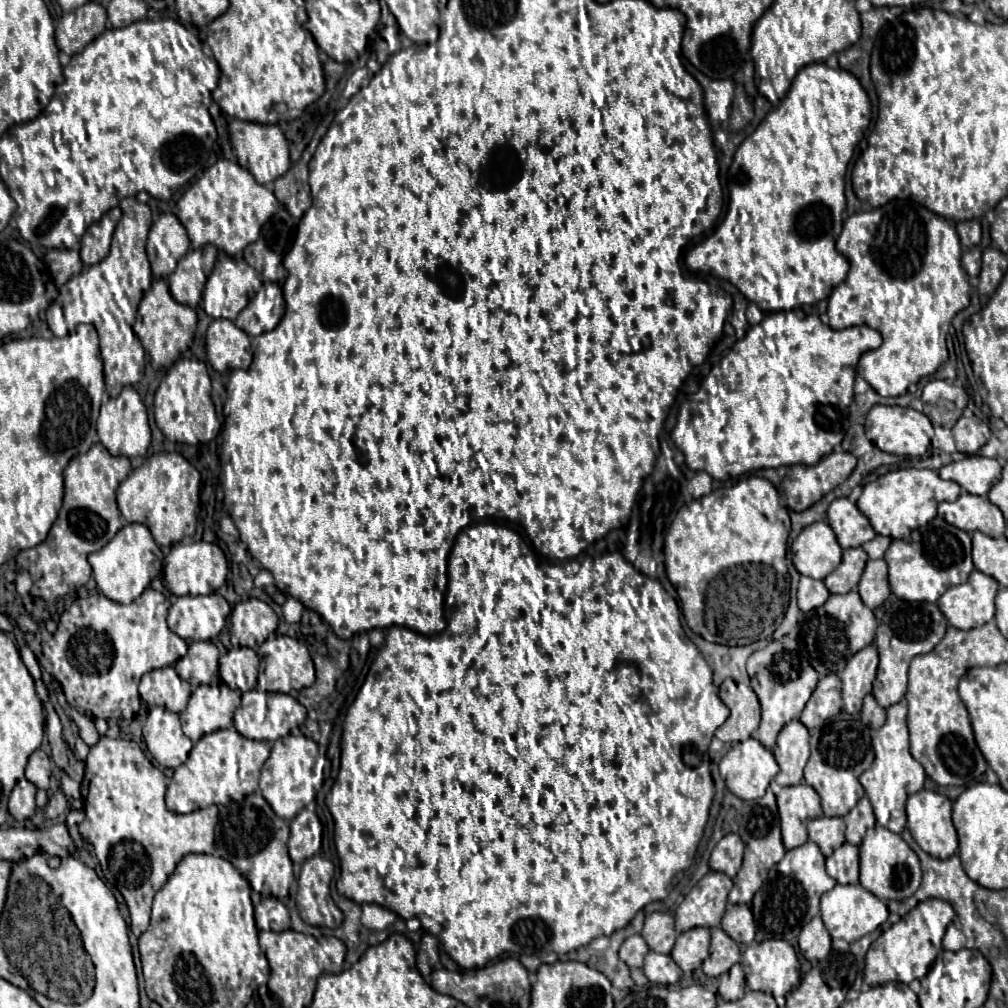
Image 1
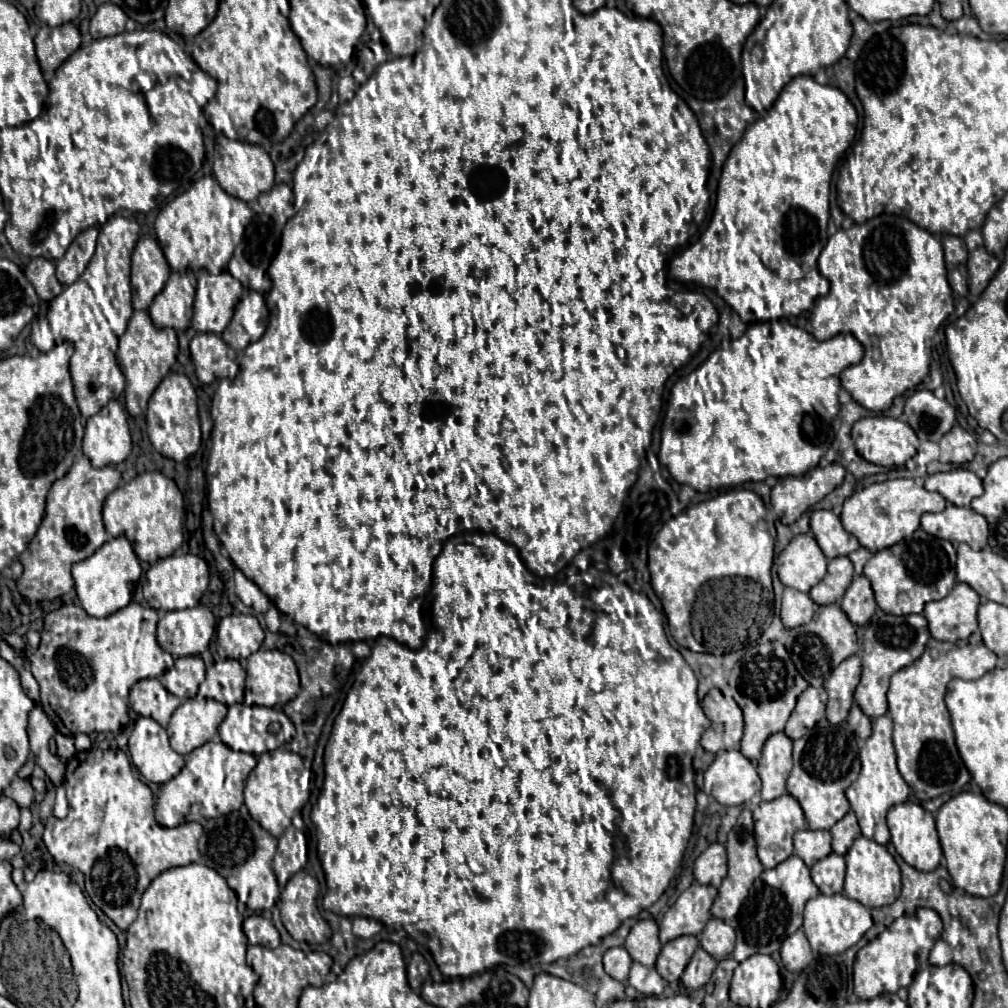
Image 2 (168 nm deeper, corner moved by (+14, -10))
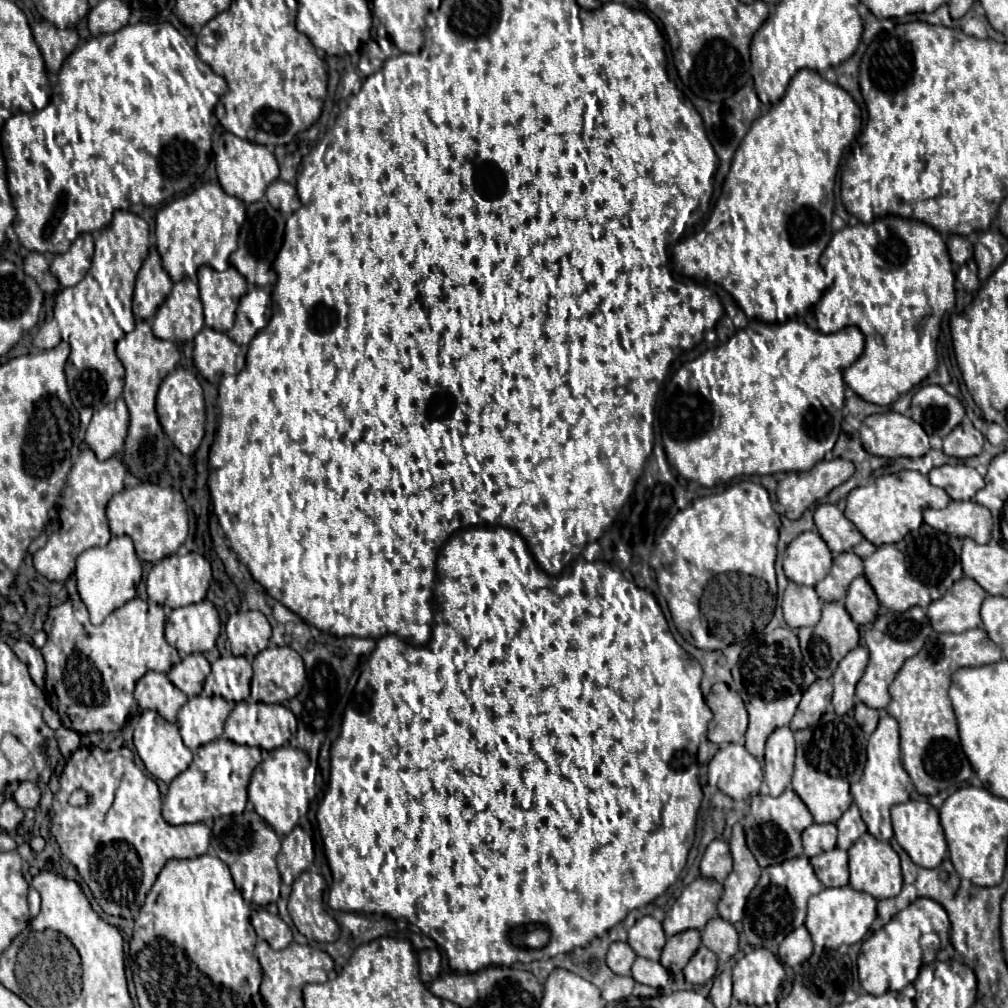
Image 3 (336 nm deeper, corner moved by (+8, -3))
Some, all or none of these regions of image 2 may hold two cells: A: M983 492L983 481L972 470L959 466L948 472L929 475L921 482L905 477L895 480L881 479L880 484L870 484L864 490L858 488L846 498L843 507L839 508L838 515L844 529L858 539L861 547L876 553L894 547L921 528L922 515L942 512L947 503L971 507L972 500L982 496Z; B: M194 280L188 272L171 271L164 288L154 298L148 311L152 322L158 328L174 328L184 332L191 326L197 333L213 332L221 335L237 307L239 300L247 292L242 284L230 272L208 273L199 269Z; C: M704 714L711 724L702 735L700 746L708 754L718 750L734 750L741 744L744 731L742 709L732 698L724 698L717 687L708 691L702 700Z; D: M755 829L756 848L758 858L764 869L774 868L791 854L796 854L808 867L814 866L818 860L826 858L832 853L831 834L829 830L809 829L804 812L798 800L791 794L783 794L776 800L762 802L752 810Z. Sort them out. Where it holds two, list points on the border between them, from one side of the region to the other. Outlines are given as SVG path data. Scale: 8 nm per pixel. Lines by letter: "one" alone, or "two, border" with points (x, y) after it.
A: two, border (921, 481), (927, 489), (937, 491), (947, 502)
B: two, border (197, 280), (192, 303), (191, 325)
C: one
D: two, border (808, 829), (799, 829), (792, 836), (793, 853)

